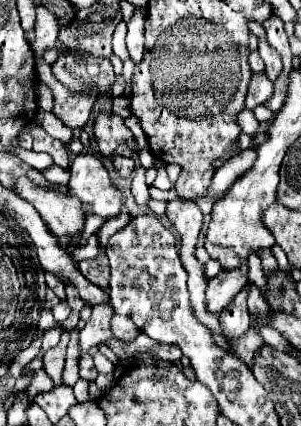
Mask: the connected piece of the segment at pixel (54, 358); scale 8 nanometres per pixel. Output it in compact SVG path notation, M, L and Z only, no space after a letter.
M62 332L60 342L44 354L44 370L46 370L48 376L54 380L56 386L62 384L62 368L64 368L64 358L66 358L68 340L70 340L70 334L68 334L68 332Z

